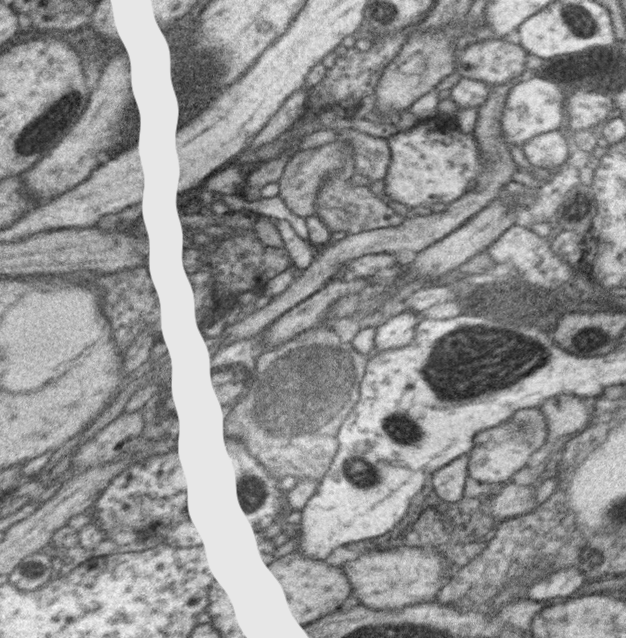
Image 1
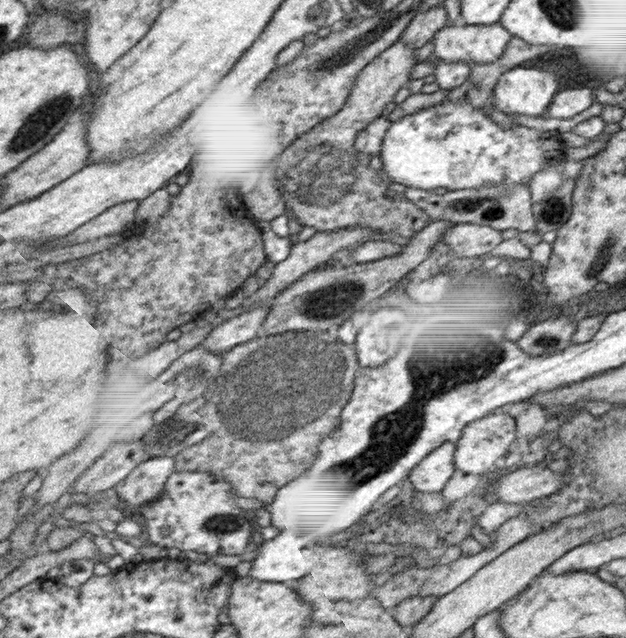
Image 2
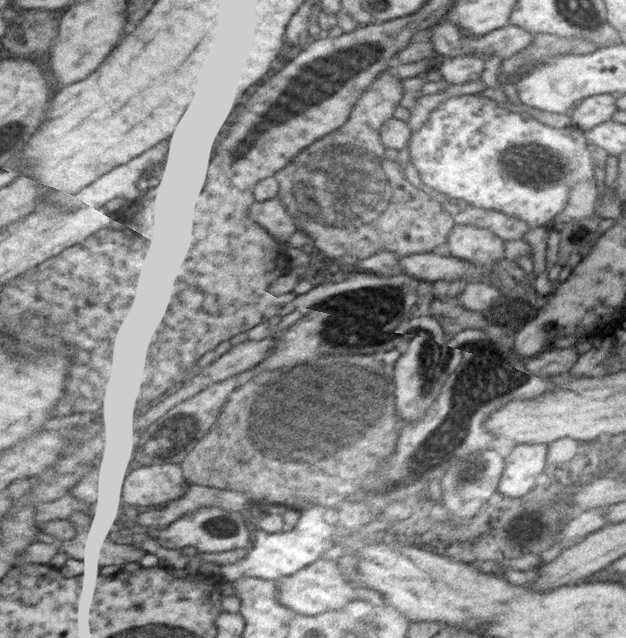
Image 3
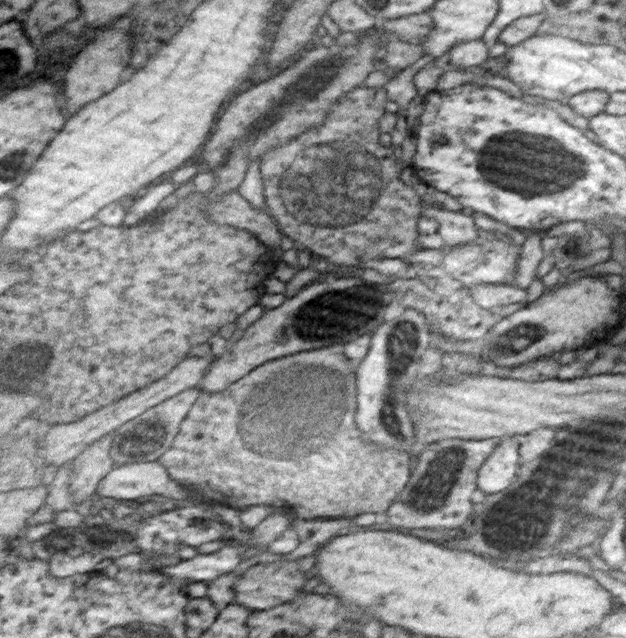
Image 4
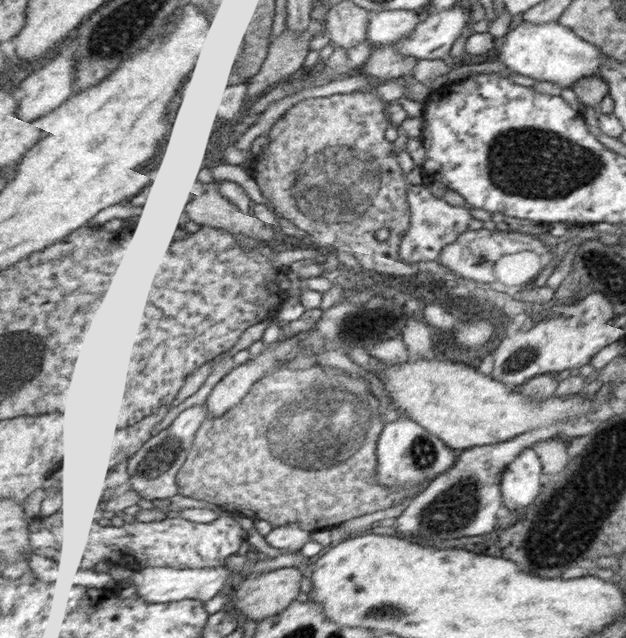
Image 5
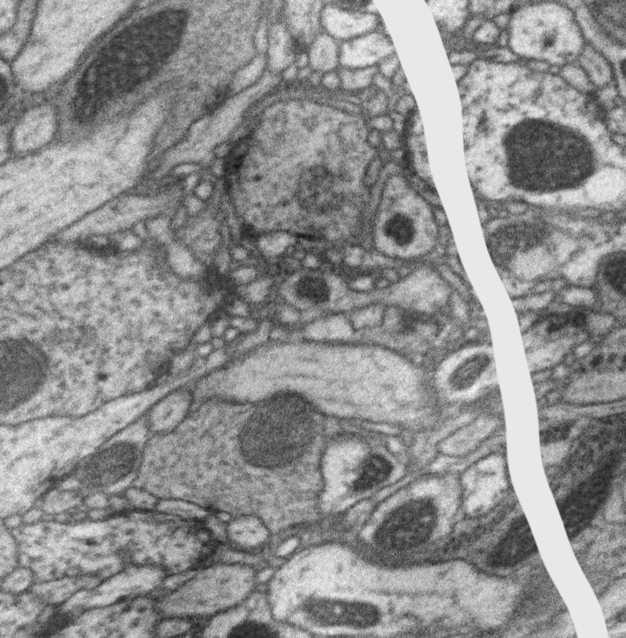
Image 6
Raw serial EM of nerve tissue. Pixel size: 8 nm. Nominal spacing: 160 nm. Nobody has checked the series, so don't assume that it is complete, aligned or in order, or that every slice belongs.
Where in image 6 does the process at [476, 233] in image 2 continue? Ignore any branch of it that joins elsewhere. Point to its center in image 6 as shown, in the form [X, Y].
[405, 227]

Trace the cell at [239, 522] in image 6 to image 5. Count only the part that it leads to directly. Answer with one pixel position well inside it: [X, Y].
[290, 536]

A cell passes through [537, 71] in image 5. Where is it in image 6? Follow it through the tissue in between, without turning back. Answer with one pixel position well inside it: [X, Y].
[546, 31]

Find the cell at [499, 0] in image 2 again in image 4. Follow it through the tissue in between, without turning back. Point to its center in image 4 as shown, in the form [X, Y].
[461, 17]

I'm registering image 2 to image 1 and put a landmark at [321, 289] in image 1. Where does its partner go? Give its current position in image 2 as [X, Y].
[301, 282]

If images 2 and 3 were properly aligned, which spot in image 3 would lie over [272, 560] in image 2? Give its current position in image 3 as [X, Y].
[281, 556]

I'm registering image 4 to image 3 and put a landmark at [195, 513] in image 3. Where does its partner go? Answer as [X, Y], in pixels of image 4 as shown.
[174, 507]

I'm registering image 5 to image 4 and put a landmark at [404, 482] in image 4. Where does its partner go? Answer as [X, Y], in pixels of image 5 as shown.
[425, 489]

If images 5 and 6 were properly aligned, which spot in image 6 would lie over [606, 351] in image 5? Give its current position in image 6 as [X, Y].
[602, 342]

